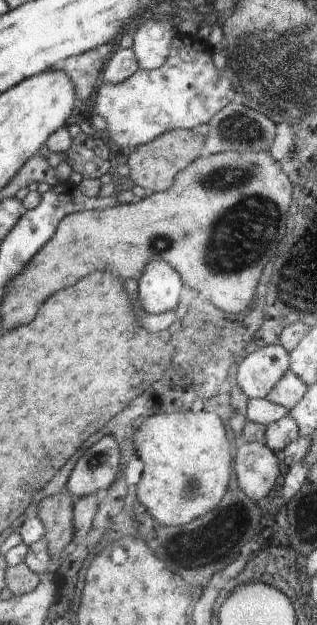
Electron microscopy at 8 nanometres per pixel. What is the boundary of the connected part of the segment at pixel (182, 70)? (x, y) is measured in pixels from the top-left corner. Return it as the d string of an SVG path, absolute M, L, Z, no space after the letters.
M178 33L171 42L166 62L152 70L138 69L119 83L103 83L97 91L92 113L103 116L107 129L104 137L116 150L142 146L166 131L194 130L229 102L236 102L230 78L214 65L212 48L192 35Z

